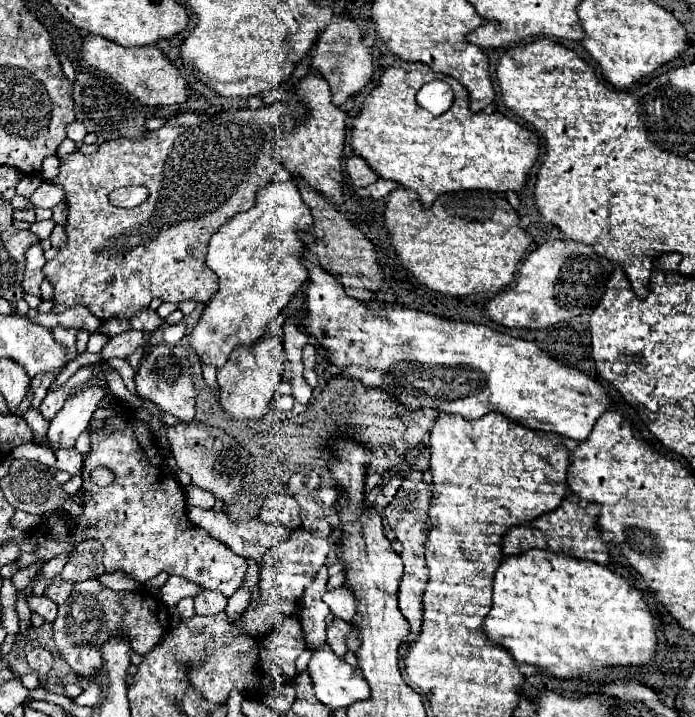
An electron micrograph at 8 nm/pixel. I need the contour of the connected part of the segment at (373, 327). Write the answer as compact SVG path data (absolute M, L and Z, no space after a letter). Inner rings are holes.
M304 260L304 264L310 272L306 292L308 314L304 320L306 330L318 340L320 346L330 352L330 362L338 370L348 372L352 378L362 380L366 386L376 386L396 396L408 410L428 406L446 414L460 414L474 420L488 412L502 412L506 418L522 422L526 428L556 432L560 436L582 442L592 432L596 420L612 408L612 400L604 392L602 384L576 368L558 364L534 342L514 338L490 326L446 320L398 306L384 306L380 314L372 314L368 304L346 296L344 288L332 274L312 264L310 260Z

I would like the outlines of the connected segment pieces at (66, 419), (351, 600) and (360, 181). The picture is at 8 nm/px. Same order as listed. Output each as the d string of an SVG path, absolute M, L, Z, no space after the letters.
M88 386L72 394L66 402L64 408L52 418L50 430L48 430L48 440L52 448L72 448L78 440L78 436L88 428L88 422L92 414L100 408L102 400L108 396L106 386Z
M340 586L336 590L328 590L322 600L328 604L328 608L330 608L330 612L334 616L338 616L338 618L342 618L346 622L350 622L352 616L356 614L356 598L344 586Z
M352 156L346 160L346 174L354 186L370 186L380 178L362 156Z

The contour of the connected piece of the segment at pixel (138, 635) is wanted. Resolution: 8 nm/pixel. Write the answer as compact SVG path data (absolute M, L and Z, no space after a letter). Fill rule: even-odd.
M98 578L76 582L68 600L58 606L58 618L54 622L54 642L66 662L80 676L98 674L102 668L100 646L110 634L126 634L128 642L138 654L148 654L158 640L170 628L168 606L152 592L114 592L106 588Z

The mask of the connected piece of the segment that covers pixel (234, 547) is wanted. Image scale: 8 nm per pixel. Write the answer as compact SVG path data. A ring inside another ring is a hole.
M188 506L187 516L188 520L190 520L194 526L204 528L210 536L214 536L216 540L220 540L222 544L226 544L232 552L236 552L238 556L242 556L242 558L246 558L246 560L248 560L248 558L254 560L258 566L262 564L266 550L270 550L270 548L276 546L276 544L282 544L282 542L288 540L288 536L290 536L290 532L288 532L286 528L282 528L280 524L264 524L264 522L258 520L258 518L248 520L248 522L240 522L240 524L232 524L232 522L228 520L228 516L226 516L224 512L220 512L220 510L202 510L202 508Z

